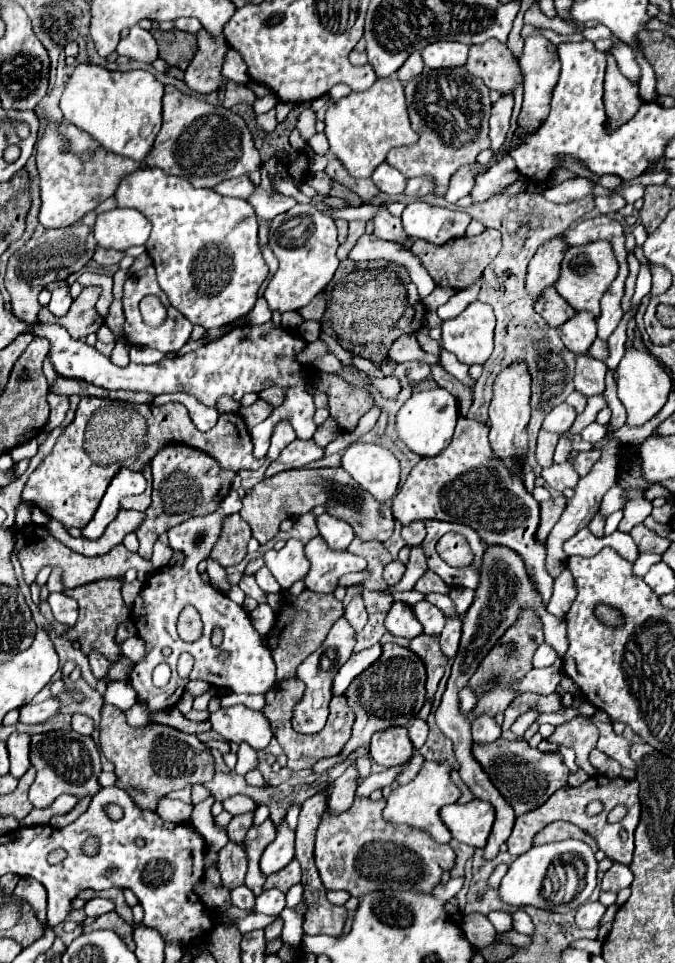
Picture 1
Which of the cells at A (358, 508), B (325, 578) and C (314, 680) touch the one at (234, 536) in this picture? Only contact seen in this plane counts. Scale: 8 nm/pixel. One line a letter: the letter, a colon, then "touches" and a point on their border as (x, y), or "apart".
A: touches (246, 522)
B: apart
C: apart

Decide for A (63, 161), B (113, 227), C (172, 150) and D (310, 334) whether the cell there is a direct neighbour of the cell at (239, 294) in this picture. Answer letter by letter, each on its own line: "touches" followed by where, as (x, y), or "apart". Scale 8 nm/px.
A: touches (124, 176)
B: touches (144, 216)
C: touches (177, 176)
D: apart

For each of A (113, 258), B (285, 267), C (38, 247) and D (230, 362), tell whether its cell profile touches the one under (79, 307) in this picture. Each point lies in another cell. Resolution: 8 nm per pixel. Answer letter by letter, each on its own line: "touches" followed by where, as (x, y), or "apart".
A: apart
B: apart
C: touches (38, 314)
D: touches (64, 328)

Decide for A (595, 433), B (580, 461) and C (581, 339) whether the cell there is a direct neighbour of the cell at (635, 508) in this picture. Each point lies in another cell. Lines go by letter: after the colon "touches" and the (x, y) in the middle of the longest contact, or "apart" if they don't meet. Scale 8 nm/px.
A: apart
B: apart
C: apart

